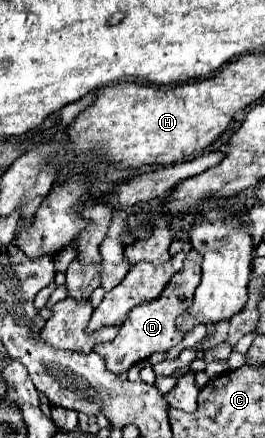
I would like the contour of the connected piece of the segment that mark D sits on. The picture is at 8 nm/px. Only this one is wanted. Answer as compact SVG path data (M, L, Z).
M182 243L182 249L186 251L184 269L172 277L172 281L166 285L166 291L160 295L160 299L156 299L154 303L142 303L142 305L134 307L134 311L130 311L130 317L126 319L126 325L120 327L116 339L94 347L94 351L106 359L106 367L110 371L114 371L116 375L122 371L128 371L134 363L148 359L152 353L166 353L168 349L172 349L174 345L178 345L182 341L184 333L180 333L176 329L176 317L180 313L184 313L186 307L190 307L190 303L194 299L194 291L196 291L196 287L200 283L200 275L202 275L200 273L202 257L198 255L198 251L192 249L188 243Z

